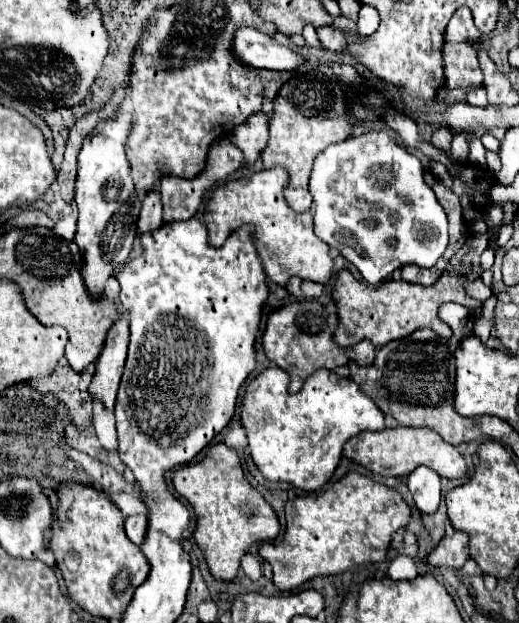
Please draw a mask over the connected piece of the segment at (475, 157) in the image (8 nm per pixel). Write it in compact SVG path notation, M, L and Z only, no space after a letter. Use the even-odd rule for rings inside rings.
M473 137L469 143L469 162L478 166L486 166L485 153L486 149L483 146L480 138Z

